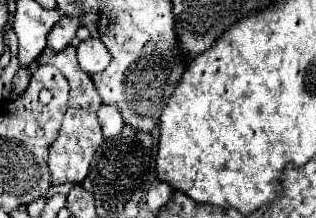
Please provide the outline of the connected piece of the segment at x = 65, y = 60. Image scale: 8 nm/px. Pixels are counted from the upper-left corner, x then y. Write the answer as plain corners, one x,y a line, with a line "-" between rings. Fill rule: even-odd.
69,45
67,49
63,49
59,53
51,51
51,49
45,49
37,58
36,63
39,66
46,63
55,65
65,75
65,79
69,81
69,87
71,87
71,91
69,91
69,107
67,107
65,119
63,119
63,125
61,125
59,137
55,139
55,143
49,149
51,183
53,185
61,185
61,183
69,183
69,181
81,183
89,173
89,165
91,165
91,159
93,159
97,147
103,143
101,127
99,127
99,121
97,121
97,109
101,107
101,99
99,99
97,91
93,87
91,75
85,73
77,63
75,47

